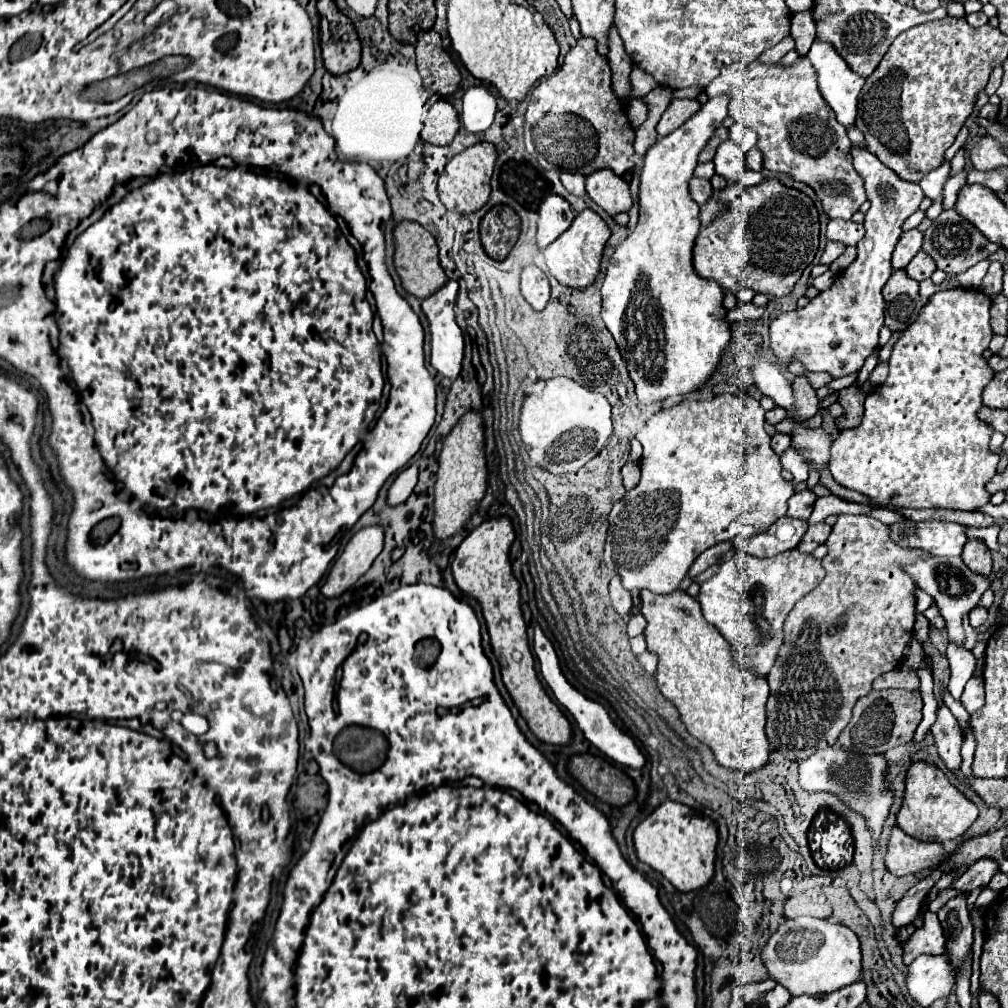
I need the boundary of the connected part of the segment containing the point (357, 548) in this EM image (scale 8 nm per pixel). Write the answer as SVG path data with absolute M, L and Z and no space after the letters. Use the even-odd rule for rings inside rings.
M366 526L360 532L356 532L350 542L346 544L344 552L332 564L326 582L322 586L322 594L328 598L336 598L342 592L346 592L360 576L368 572L376 556L384 548L384 528L372 528Z

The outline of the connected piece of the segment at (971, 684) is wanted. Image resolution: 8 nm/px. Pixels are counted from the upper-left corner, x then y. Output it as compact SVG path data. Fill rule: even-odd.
M970 678L968 684L964 686L964 694L962 694L962 706L966 708L968 714L976 714L982 710L986 696L984 696L984 682L982 678Z

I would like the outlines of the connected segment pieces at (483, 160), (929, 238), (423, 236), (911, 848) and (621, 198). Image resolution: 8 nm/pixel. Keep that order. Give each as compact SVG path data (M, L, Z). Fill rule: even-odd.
M480 142L470 146L468 150L456 154L444 168L438 180L438 194L442 204L458 214L474 214L480 210L490 198L490 176L496 160L496 148L490 142Z
M944 210L934 220L934 224L924 232L922 250L934 258L940 270L944 270L946 274L958 274L958 272L968 270L976 262L988 258L990 254L994 254L998 246L992 244L988 238L984 238L984 234L980 234L980 230L972 222L964 220L956 210Z
M400 222L394 230L394 240L396 240L396 254L394 254L394 264L396 270L402 278L402 286L404 290L408 290L410 294L414 294L416 298L424 300L428 298L432 292L440 290L440 286L444 286L444 282L448 282L450 278L446 276L440 260L438 260L438 246L436 240L432 238L432 234L428 230L424 230L420 224L416 222Z
M900 828L892 830L888 852L886 852L886 868L894 876L916 874L918 870L930 870L942 862L946 850L938 842L918 842L916 838L904 834Z
M598 170L592 176L586 176L586 192L610 216L628 212L632 206L628 184L620 176L612 174L612 170Z

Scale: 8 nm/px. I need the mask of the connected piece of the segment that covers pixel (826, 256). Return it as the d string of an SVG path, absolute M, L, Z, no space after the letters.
M828 242L826 244L826 250L822 252L820 264L832 264L844 250L846 250L846 246L842 242Z

